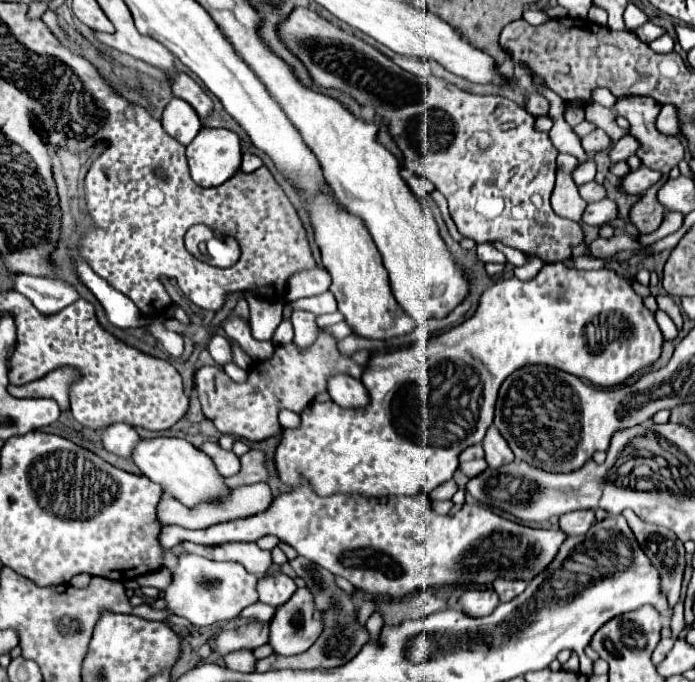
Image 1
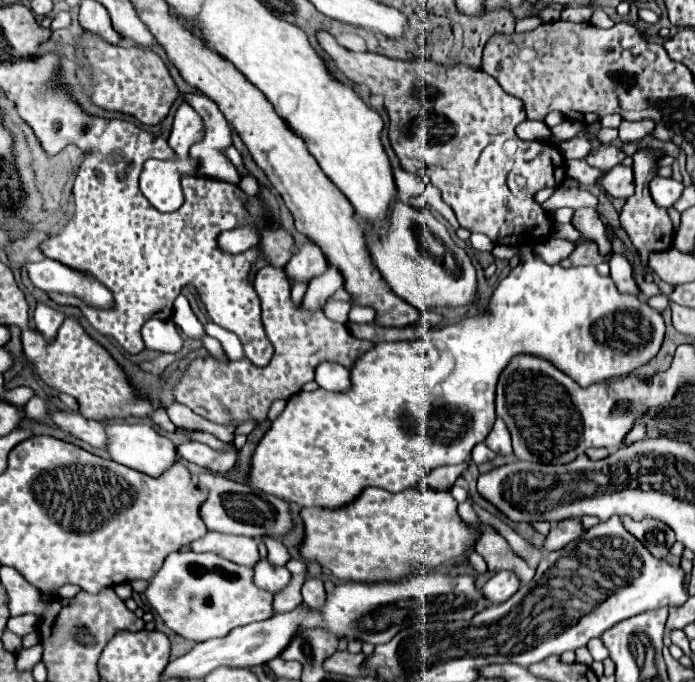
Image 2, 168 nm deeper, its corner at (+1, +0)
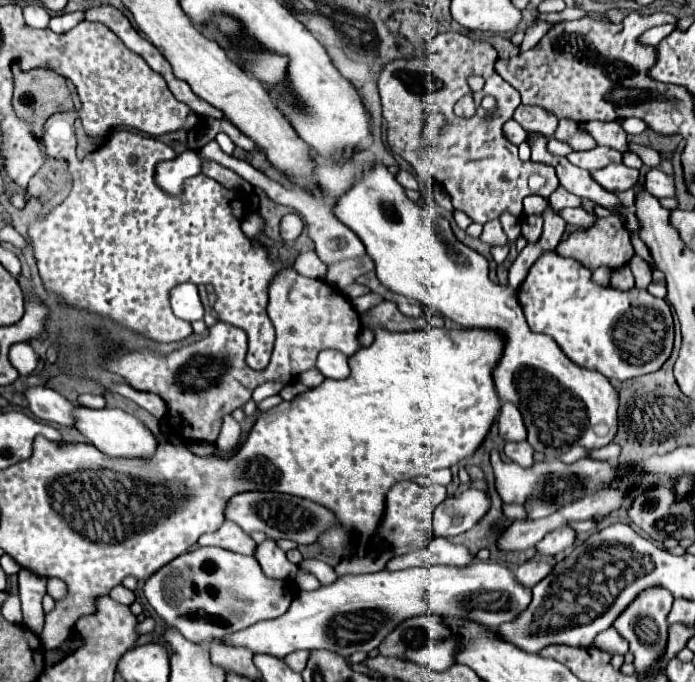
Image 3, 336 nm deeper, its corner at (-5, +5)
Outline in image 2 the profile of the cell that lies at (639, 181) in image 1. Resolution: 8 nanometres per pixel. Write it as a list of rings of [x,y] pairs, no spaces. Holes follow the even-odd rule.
[[[618,164],[602,176],[600,188],[612,198],[630,198],[634,194],[634,172]]]

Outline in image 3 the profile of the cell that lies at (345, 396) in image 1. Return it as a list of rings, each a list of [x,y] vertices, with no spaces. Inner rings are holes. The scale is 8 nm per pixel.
[[[324,349],[322,353],[318,353],[316,367],[324,377],[330,377],[330,379],[346,379],[350,373],[348,357],[334,349]]]

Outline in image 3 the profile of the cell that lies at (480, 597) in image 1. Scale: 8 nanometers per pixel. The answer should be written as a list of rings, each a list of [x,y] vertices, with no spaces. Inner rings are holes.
[[[528,561],[524,565],[518,567],[516,571],[516,579],[524,585],[524,587],[534,587],[538,581],[542,581],[554,565],[550,565],[548,561]]]

